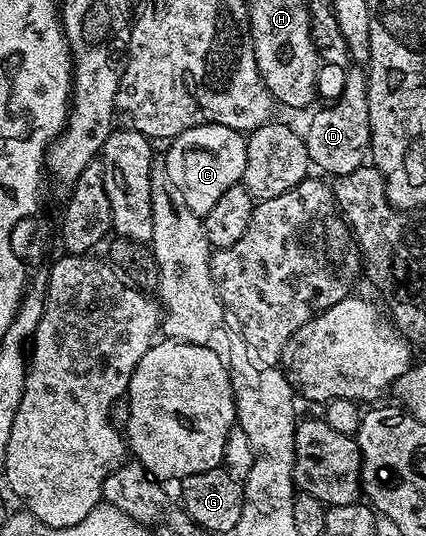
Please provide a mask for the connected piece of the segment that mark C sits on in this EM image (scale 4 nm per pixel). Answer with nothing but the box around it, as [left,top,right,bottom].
[163,124,247,218]

